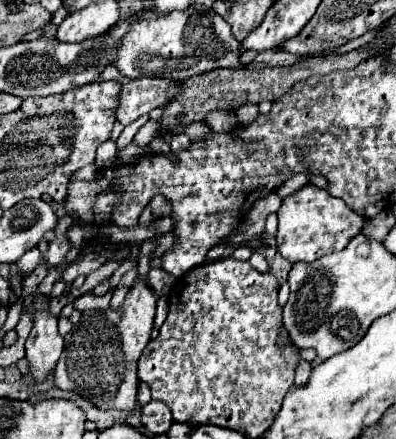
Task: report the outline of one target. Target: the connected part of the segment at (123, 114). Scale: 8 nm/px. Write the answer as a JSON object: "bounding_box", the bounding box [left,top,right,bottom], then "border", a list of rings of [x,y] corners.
{"bounding_box":[116,77,174,125],"border":[[[140,77],[134,81],[126,81],[120,93],[116,119],[122,125],[130,125],[140,115],[146,115],[152,109],[164,105],[166,99],[174,97],[174,93],[174,81],[162,77]]]}

